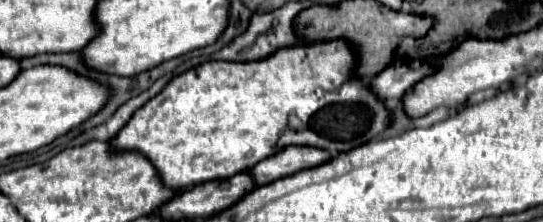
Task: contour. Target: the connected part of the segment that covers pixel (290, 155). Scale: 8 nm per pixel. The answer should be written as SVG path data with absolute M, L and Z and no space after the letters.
M287 146L279 150L277 154L261 160L255 164L249 174L253 176L255 186L269 184L281 176L289 176L293 172L299 172L301 168L311 168L317 164L323 164L329 160L329 152L313 146Z

